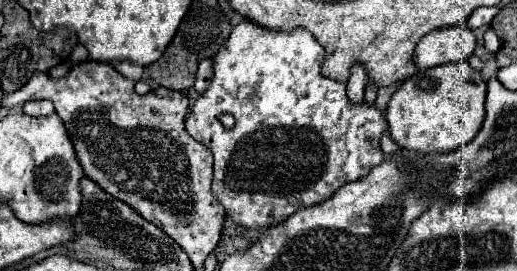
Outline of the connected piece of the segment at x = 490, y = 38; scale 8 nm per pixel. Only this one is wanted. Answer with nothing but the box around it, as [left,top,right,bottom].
[483,28,501,56]

